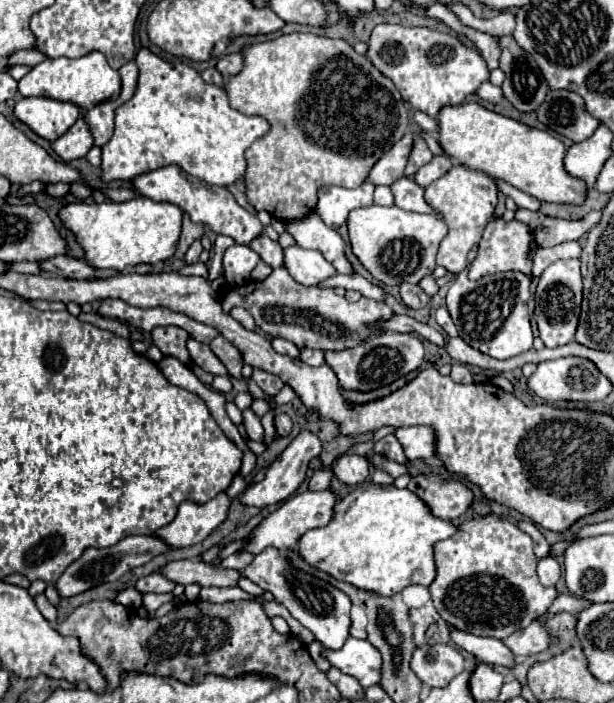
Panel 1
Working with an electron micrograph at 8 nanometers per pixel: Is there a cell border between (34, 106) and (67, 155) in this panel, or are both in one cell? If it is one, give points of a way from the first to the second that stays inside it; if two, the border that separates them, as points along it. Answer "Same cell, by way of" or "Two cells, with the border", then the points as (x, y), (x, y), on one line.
Two cells, with the border (52, 142), (59, 139), (74, 125), (82, 111)

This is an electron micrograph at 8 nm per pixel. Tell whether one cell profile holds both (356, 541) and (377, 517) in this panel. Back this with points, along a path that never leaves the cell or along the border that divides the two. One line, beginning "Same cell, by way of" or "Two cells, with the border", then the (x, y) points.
Same cell, by way of (355, 533)

